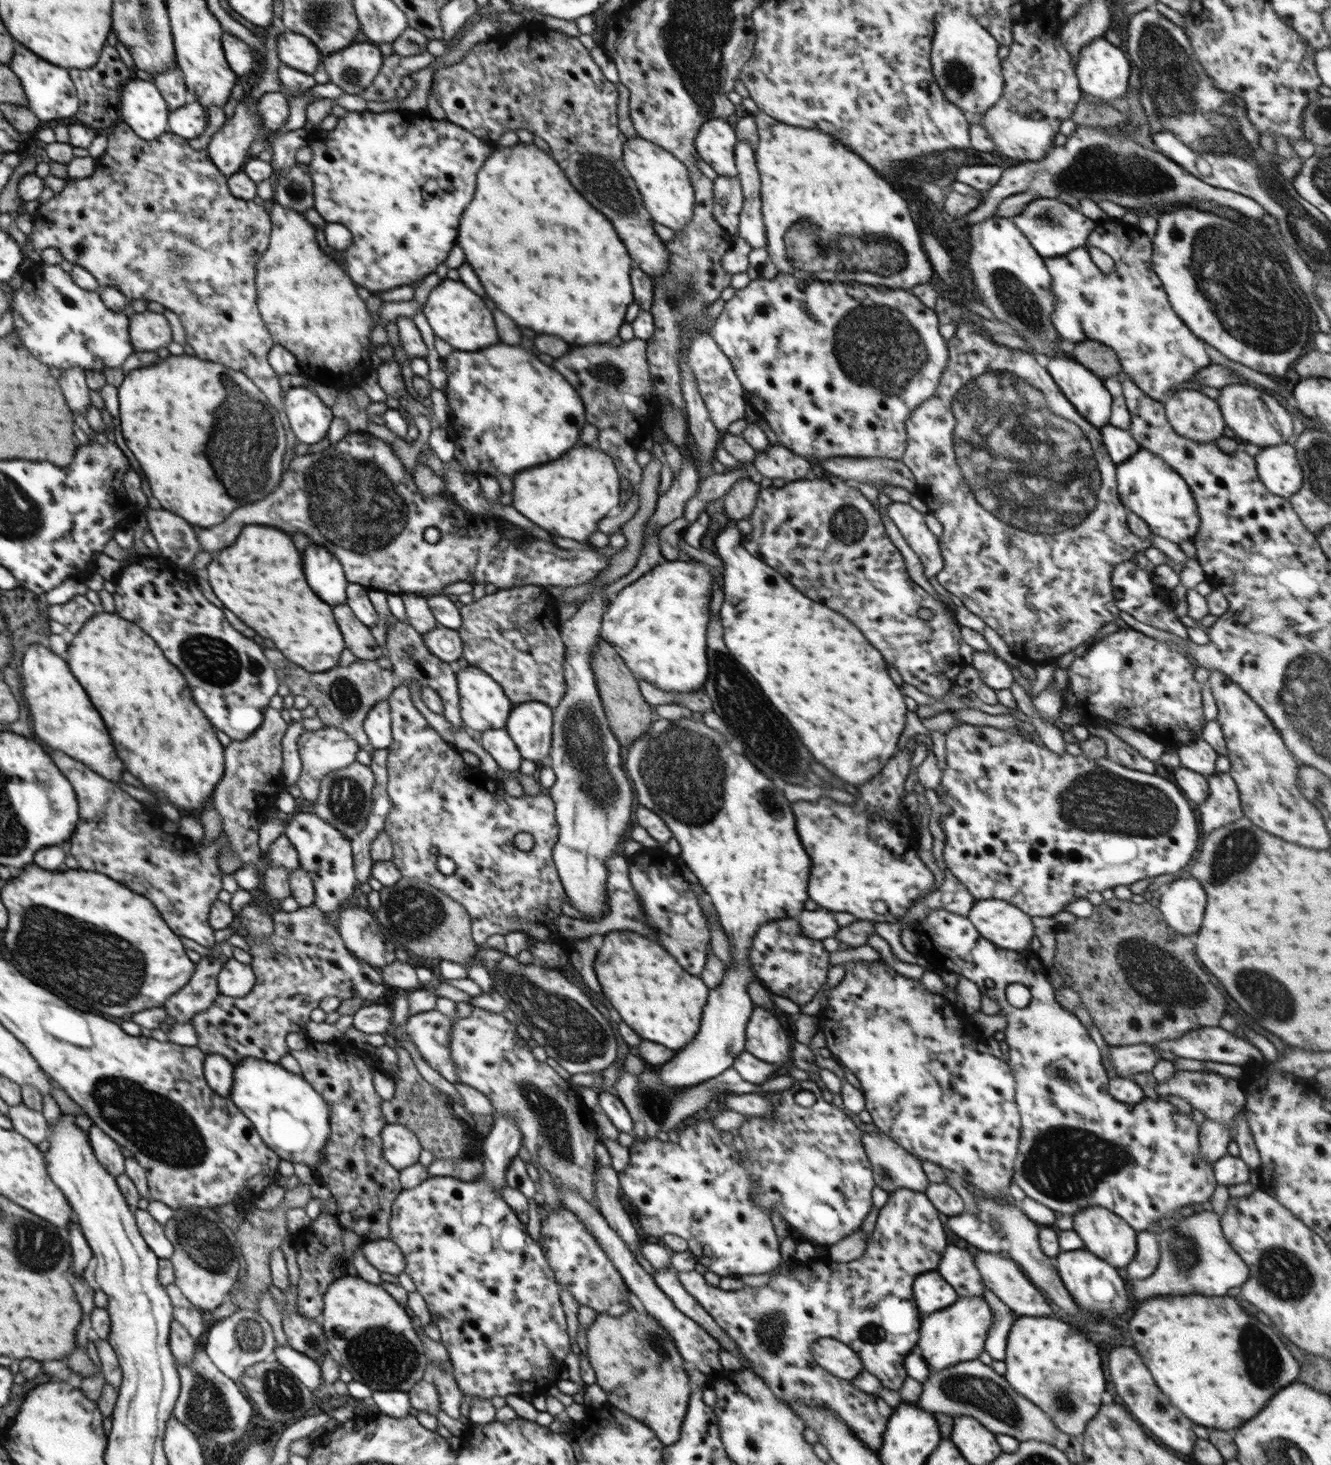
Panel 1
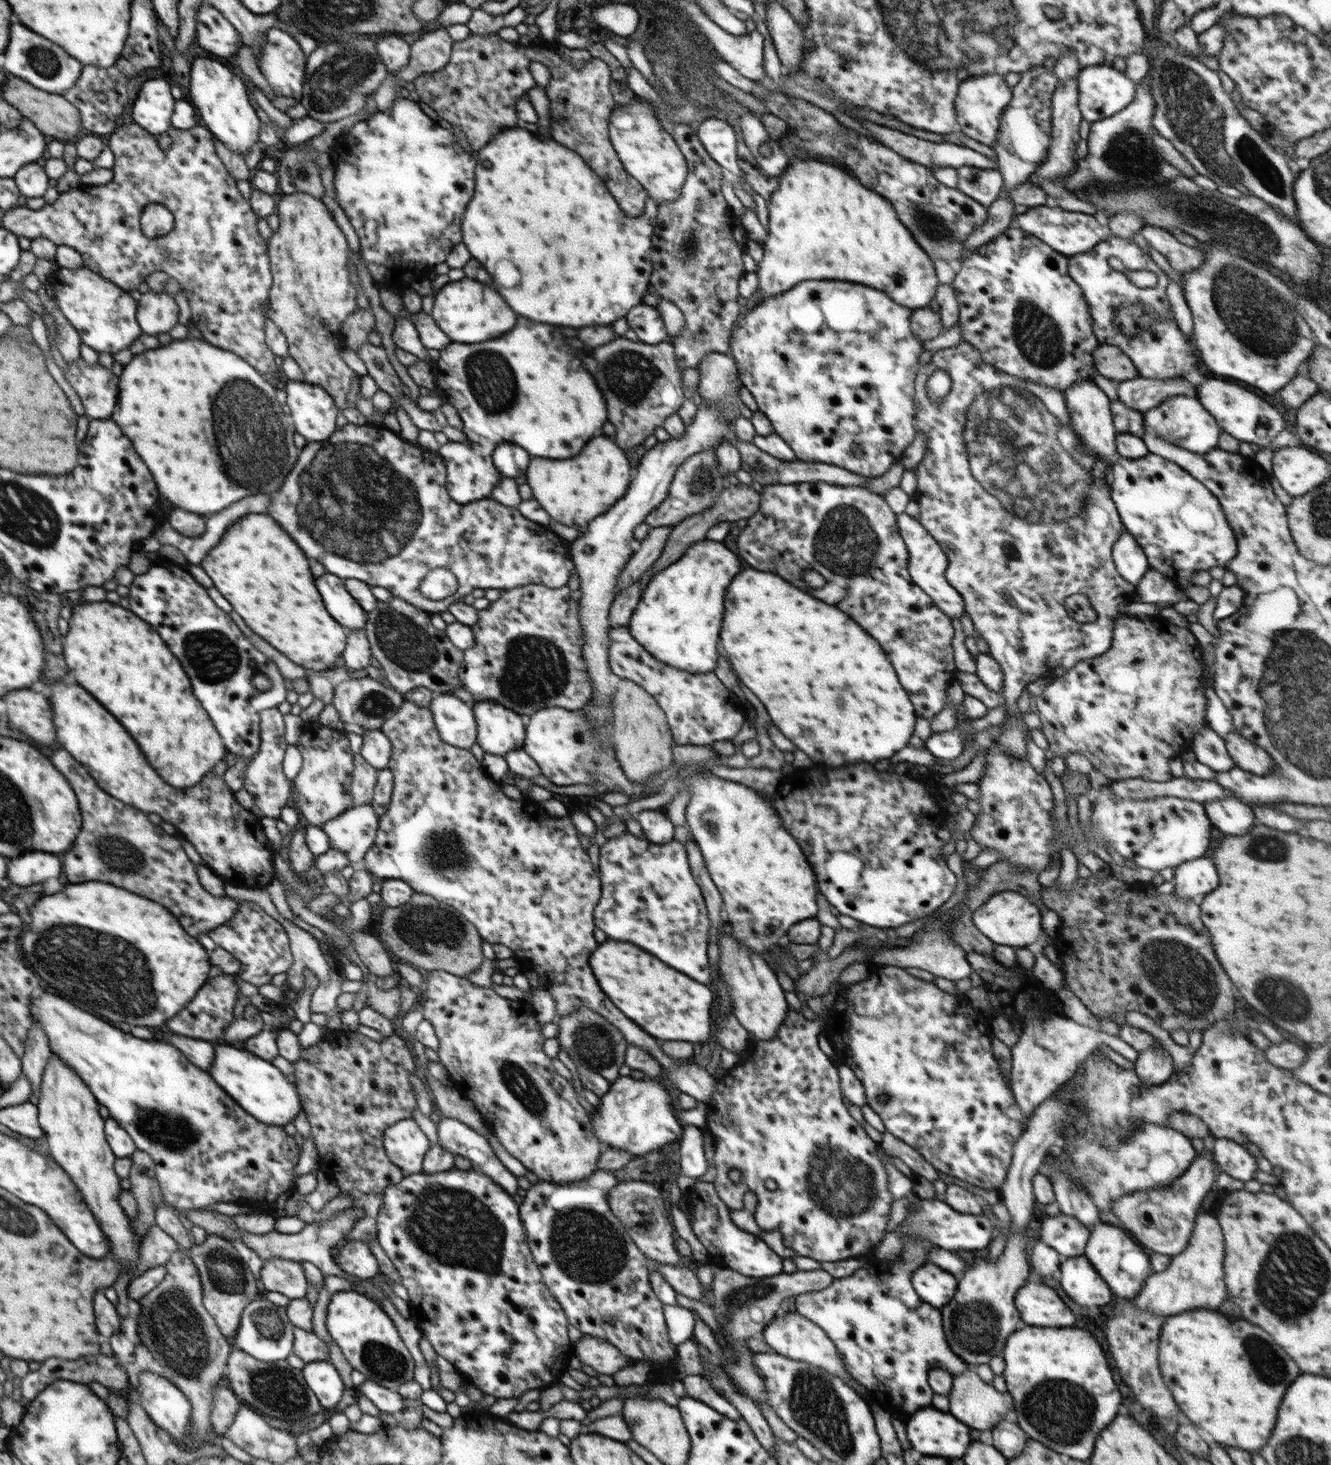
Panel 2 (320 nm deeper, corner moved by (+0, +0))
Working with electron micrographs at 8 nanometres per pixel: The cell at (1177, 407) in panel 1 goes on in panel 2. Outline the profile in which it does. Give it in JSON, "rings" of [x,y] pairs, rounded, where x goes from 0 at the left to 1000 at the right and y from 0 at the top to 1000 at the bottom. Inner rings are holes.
{"rings":[[[893,270],[876,271],[870,277],[859,282],[859,293],[899,310],[906,310],[914,306],[918,296],[911,283],[906,281],[901,273]]]}

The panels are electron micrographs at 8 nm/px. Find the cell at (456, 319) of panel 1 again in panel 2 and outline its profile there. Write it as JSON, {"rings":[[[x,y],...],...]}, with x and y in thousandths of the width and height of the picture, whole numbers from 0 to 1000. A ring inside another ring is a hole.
{"rings":[[[349,190],[346,192],[338,192],[326,201],[328,202],[326,212],[322,214],[325,215],[325,218],[328,218],[329,224],[335,227],[334,229],[339,233],[358,235],[358,233],[370,232],[370,231],[377,229],[388,221],[388,214],[379,206],[379,203],[371,197],[361,194],[358,191]]]}

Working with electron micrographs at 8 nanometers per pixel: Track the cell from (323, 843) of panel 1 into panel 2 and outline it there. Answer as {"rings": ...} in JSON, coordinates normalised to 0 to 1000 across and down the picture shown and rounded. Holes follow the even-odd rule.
{"rings":[[[273,549],[260,553],[240,565],[246,570],[249,579],[258,582],[264,591],[269,592],[282,573],[285,558],[278,549]]]}

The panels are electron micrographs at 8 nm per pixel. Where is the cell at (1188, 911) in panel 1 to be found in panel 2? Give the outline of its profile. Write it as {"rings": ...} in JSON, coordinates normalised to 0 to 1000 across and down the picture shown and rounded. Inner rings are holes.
{"rings":[[[908,582],[904,585],[889,588],[883,592],[881,602],[884,604],[884,610],[881,610],[889,615],[896,615],[896,613],[900,610],[906,612],[915,605],[914,594],[914,590],[911,587],[909,587]]]}

